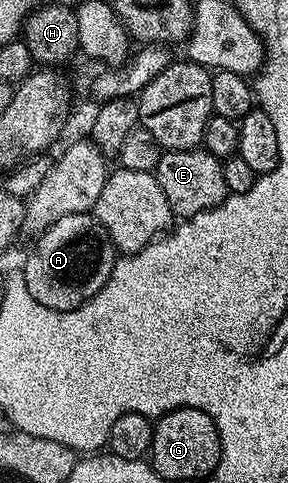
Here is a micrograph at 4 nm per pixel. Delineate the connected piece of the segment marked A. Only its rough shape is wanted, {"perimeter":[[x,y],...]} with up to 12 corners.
{"perimeter":[[90,212],[37,235],[20,269],[32,300],[74,310],[116,261]]}

